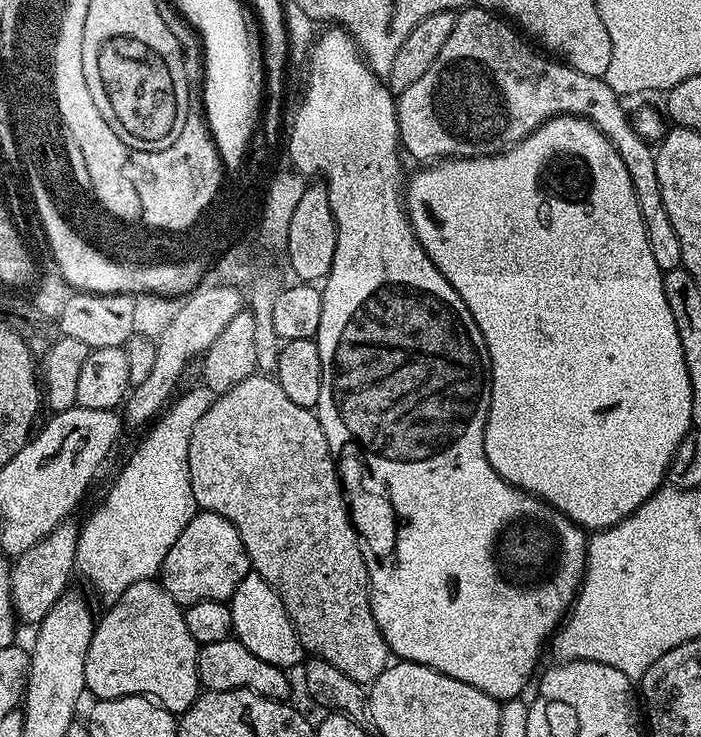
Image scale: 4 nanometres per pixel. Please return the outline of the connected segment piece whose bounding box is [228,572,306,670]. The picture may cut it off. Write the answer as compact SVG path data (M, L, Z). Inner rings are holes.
M253 572L248 573L235 588L228 605L231 610L233 635L252 654L285 670L292 670L292 667L299 667L303 663L306 653L301 639L286 614L281 596L264 578Z

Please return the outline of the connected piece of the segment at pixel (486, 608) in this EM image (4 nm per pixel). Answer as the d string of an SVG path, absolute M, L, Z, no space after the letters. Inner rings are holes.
M340 26L325 27L325 32L317 38L312 44L312 53L308 56L308 89L304 92L304 101L300 104L300 109L296 112L296 121L292 124L292 137L288 140L288 154L287 159L290 161L291 167L295 169L300 176L304 178L316 178L321 172L323 183L328 185L328 197L330 198L330 210L336 219L336 249L334 250L334 262L330 266L328 275L322 281L322 291L320 297L322 298L322 318L318 321L318 330L314 337L316 345L318 346L318 358L322 358L322 390L318 393L318 402L314 409L318 422L322 426L322 434L326 434L326 442L331 446L333 453L338 454L338 468L341 473L356 472L356 477L353 478L352 484L356 488L361 488L362 491L368 492L365 496L360 496L356 500L356 504L360 507L360 513L355 513L354 523L358 529L359 535L363 537L364 541L360 545L364 561L366 562L366 570L368 571L368 597L370 598L370 606L374 614L374 622L376 628L382 630L382 638L388 643L389 653L393 657L400 660L409 660L415 664L422 666L430 666L434 670L438 670L442 674L446 674L450 678L458 678L458 682L466 682L470 686L474 686L478 690L482 690L486 694L490 694L496 700L501 702L512 700L521 695L523 688L527 686L528 679L532 676L532 671L536 668L536 663L540 660L540 655L546 652L546 645L551 641L555 631L560 627L562 621L567 617L571 607L576 602L576 593L580 590L580 581L584 579L584 563L586 562L586 554L588 553L588 536L585 529L581 528L579 523L571 520L564 512L560 512L553 505L547 504L546 501L541 500L539 496L532 496L529 492L525 492L522 488L515 488L509 480L503 480L498 472L494 470L492 463L486 458L486 450L484 449L484 422L488 418L488 410L492 407L492 357L486 350L486 342L482 330L478 330L478 322L470 314L468 304L462 302L462 298L458 294L458 290L454 290L451 280L447 280L444 274L438 270L438 266L434 262L430 262L428 257L428 250L420 245L420 239L414 234L412 224L408 221L408 213L404 207L402 199L402 185L405 183L406 176L400 173L400 156L402 157L402 149L400 146L400 131L398 130L398 118L396 117L396 102L397 97L394 95L391 88L381 77L374 74L374 70L370 70L370 66L364 61L364 56L360 53L360 48L356 41L353 40L351 33ZM384 491L385 496L375 496L372 492ZM388 504L392 504L392 512L396 515L396 537L393 540L388 540Z

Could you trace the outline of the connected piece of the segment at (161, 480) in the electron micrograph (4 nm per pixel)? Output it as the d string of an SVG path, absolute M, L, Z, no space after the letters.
M203 386L182 392L147 429L144 441L133 450L92 517L80 524L76 572L98 595L105 596L105 601L116 600L134 582L159 577L170 546L178 542L178 534L186 530L198 511L190 486L190 434L194 434L198 418L211 406L214 395Z

